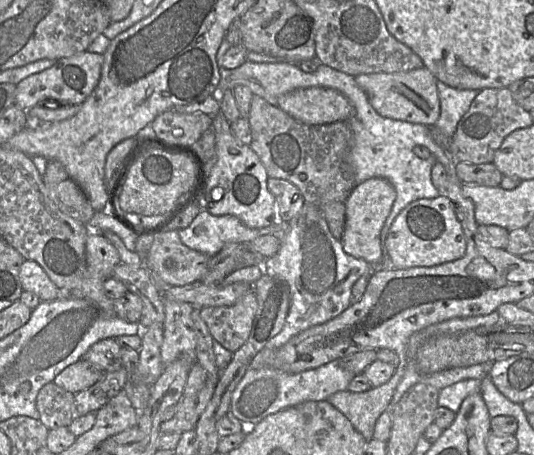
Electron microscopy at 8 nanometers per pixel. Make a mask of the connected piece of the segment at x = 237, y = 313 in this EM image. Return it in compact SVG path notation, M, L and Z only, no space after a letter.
M252 288L232 306L199 309L213 340L234 353L250 334L258 302Z

